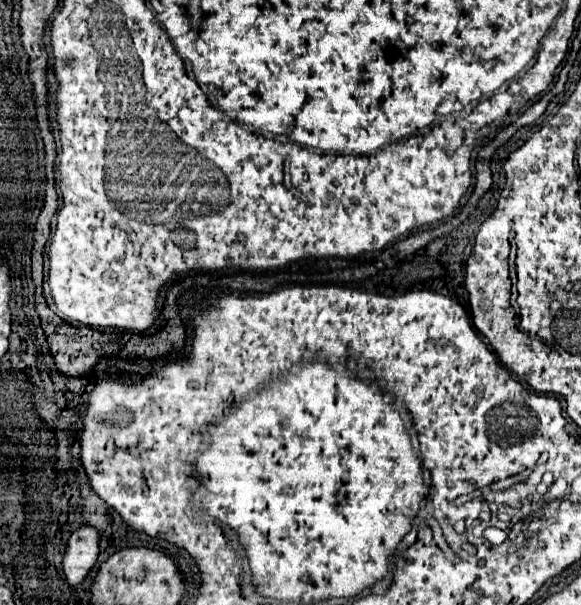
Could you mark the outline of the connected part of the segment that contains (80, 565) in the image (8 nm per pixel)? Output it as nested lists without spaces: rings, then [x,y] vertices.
[[[81,526],[71,532],[65,554],[63,554],[63,572],[71,586],[77,586],[85,580],[89,570],[95,566],[99,556],[99,532],[91,526]]]

